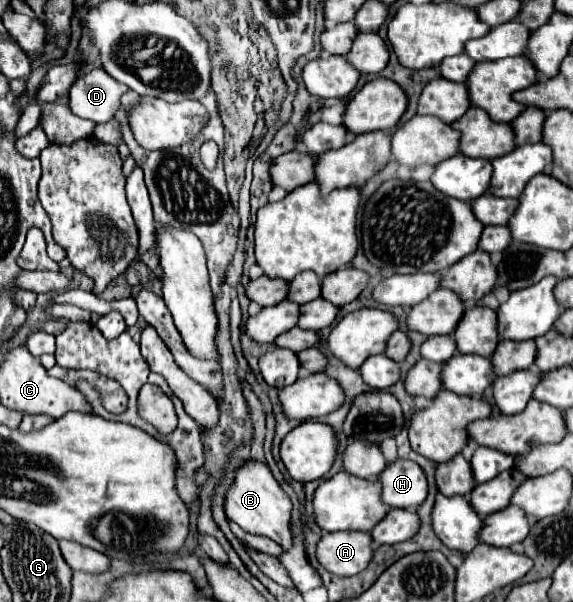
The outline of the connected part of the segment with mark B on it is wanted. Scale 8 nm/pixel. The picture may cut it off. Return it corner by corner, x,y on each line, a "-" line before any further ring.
246,462
234,478
234,484
230,486
230,492
226,496
226,514
232,522
236,522
244,532
250,532
254,536
266,536
280,544
284,550
290,550
292,546
292,502
288,494
280,488
268,466
260,462

